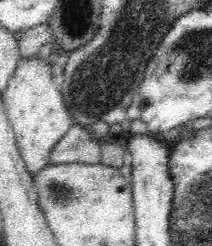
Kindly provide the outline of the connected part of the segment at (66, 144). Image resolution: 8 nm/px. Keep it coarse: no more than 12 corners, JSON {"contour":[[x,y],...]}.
{"contour":[[73,123],[50,153],[52,164],[98,164],[101,141]]}

